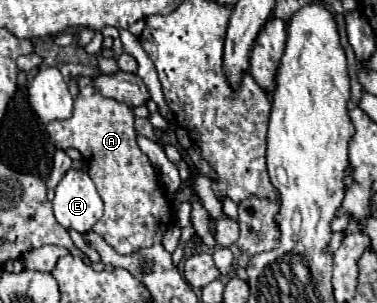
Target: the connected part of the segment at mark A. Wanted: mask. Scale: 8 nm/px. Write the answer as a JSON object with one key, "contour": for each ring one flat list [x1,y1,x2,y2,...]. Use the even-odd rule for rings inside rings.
{"contour":[[79,78,73,116,47,124,47,134,57,148,71,146,87,160,87,174,95,182,105,204,103,218,93,226,93,232,103,236,119,254,131,254,133,250,161,242,165,230,175,222,173,208,165,198,157,172,135,142,137,132,133,122,135,116,129,106,113,98,105,98,93,86,91,78]]}

